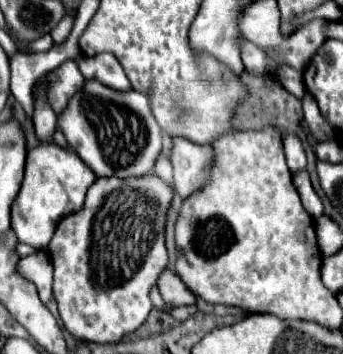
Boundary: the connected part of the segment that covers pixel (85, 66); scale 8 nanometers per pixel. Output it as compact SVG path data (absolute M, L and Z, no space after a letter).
M102 53L102 55L94 55L94 57L80 57L80 59L76 59L76 63L86 79L98 79L100 83L114 87L118 91L130 89L130 81L124 75L124 69L114 55Z

